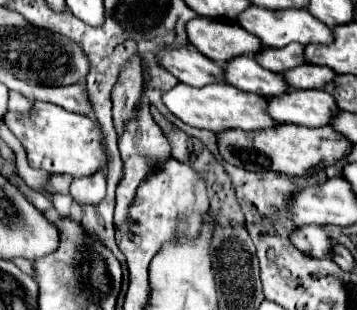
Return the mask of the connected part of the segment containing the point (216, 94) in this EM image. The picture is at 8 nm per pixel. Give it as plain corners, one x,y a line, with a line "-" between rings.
177,84
173,90
163,94
163,102
185,124
191,124
195,128
207,128
211,132
225,132
225,130
235,130
235,128
253,132
253,130
275,128
277,124
273,118
267,118
267,114
263,114
263,102
267,102
265,96
249,94
229,84
209,84
203,88

